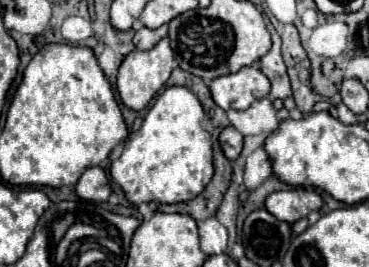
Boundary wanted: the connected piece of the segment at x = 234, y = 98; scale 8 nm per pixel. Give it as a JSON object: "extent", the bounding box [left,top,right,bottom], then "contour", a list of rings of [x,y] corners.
{"extent":[210,66,270,110],"contour":[[[246,66],[234,74],[212,80],[210,92],[222,110],[246,110],[254,100],[268,96],[270,82],[258,68]]]}

